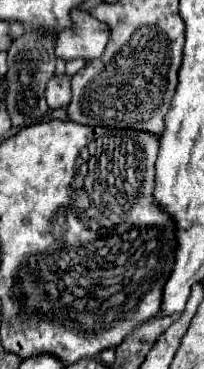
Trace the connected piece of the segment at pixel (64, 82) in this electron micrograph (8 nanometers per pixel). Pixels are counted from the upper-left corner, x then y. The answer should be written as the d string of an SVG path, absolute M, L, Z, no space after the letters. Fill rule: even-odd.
M64 74L64 76L54 76L52 82L48 82L48 88L46 88L46 100L48 100L48 106L52 110L58 110L58 108L66 108L70 104L70 78Z

